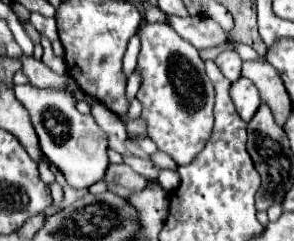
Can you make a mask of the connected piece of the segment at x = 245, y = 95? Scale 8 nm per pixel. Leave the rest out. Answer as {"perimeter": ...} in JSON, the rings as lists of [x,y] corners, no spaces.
{"perimeter":[[[240,77],[238,81],[234,81],[230,87],[230,97],[236,105],[238,115],[244,121],[250,121],[260,105],[260,93],[258,89],[254,89],[252,81],[246,81],[246,77]]]}

